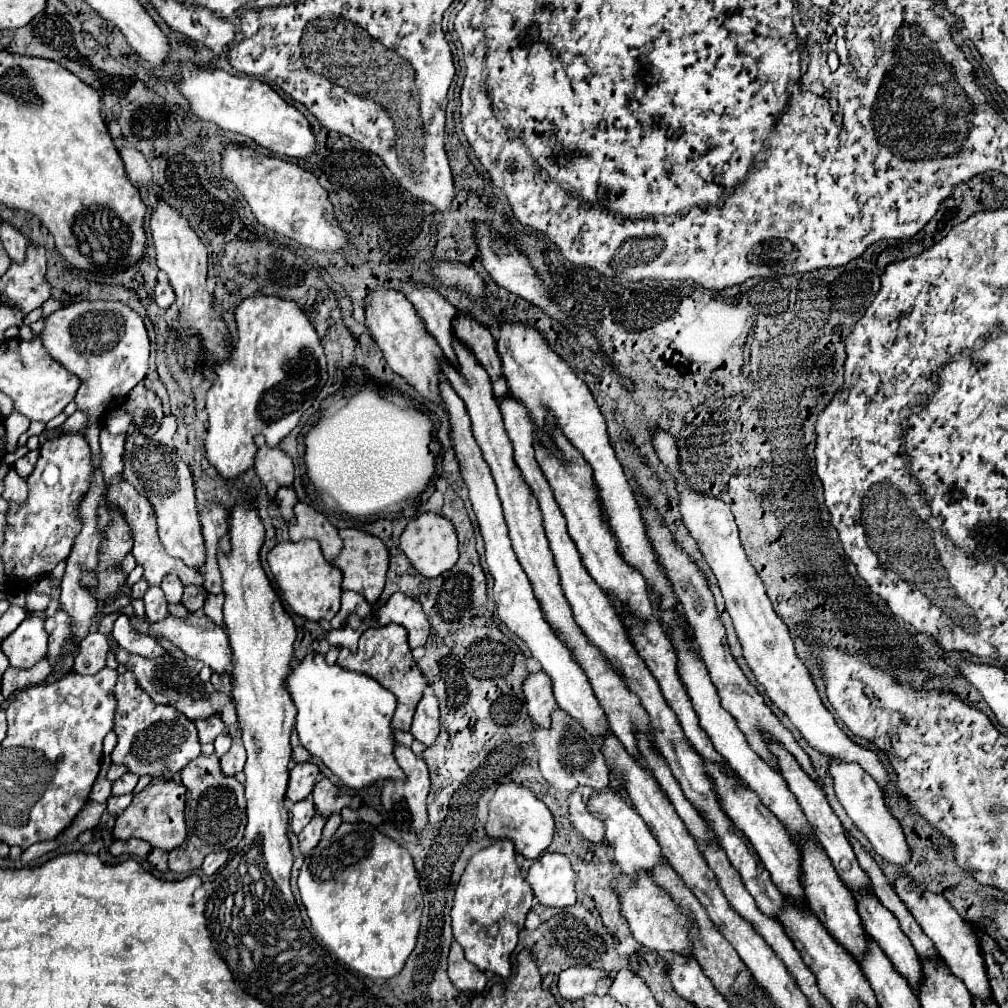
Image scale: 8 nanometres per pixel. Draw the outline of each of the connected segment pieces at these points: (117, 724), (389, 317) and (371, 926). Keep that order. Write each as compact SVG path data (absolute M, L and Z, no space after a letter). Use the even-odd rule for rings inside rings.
M130 671L118 675L114 699L114 733L118 735L118 743L110 755L112 763L126 765L128 771L138 775L172 779L174 773L182 771L182 767L200 753L200 741L194 721L186 719L184 715L178 717L178 711L174 711L174 707L152 703L152 699L138 687Z
M390 287L374 289L372 293L368 293L364 317L366 327L370 329L376 345L382 349L388 367L394 373L402 375L420 395L444 405L438 395L438 371L442 371L440 361L444 359L442 349L438 347L436 339L426 331L422 319L418 317L412 303L408 303L404 293Z
M342 823L332 839L322 839L306 855L298 875L298 887L314 934L338 962L380 983L402 971L408 955L416 947L424 907L414 859L408 849L378 833L370 823Z

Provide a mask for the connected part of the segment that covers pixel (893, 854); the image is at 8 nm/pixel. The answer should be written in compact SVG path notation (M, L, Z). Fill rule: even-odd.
M828 759L830 763L830 775L834 779L834 791L838 801L842 803L842 807L846 809L848 817L856 823L856 827L866 835L866 839L872 843L874 851L884 857L888 863L896 863L898 867L904 867L910 851L902 833L900 823L892 817L892 813L886 809L884 799L882 799L882 791L878 787L878 783L858 765L858 763L844 763L840 759Z

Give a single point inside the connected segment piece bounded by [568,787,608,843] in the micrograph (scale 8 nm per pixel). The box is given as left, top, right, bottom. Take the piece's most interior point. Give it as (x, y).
(593, 829)

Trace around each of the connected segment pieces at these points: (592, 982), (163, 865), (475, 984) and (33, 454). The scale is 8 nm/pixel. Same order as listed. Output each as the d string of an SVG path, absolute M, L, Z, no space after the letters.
M570 967L562 971L560 981L558 981L558 991L564 999L576 1001L582 999L588 993L594 995L606 995L610 989L610 975L602 969L592 969L592 967Z
M152 849L150 855L148 855L148 863L152 867L156 867L158 871L166 873L168 871L168 853L166 851L158 851L158 849Z
M452 941L448 955L448 977L460 991L476 991L480 993L486 987L486 975L474 967L466 957L458 941Z
M30 451L26 457L18 459L18 461L14 463L16 473L18 473L22 479L28 479L28 477L30 477L30 471L34 471L36 459L38 459L38 451Z

